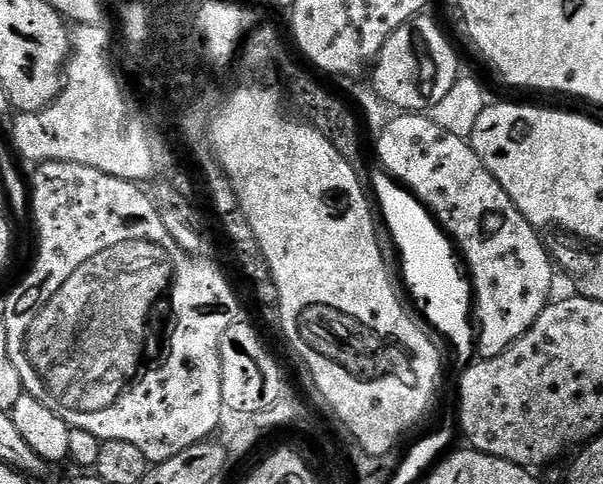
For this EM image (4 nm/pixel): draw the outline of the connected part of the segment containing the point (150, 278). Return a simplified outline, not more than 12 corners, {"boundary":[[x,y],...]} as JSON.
{"boundary":[[158,247],[98,251],[30,331],[70,407],[106,407],[166,287]]}

